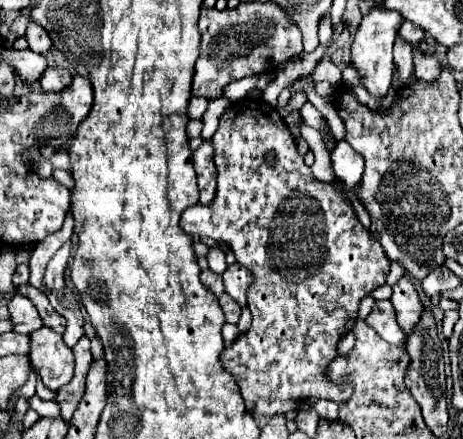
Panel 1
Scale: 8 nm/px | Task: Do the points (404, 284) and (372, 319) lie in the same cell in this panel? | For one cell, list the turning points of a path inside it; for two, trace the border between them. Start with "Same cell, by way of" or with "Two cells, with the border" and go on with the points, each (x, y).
Two cells, with the border (391, 300), (391, 303), (395, 308), (397, 323), (399, 324), (399, 327), (401, 328), (401, 331), (403, 332), (403, 335), (405, 336), (406, 340)

